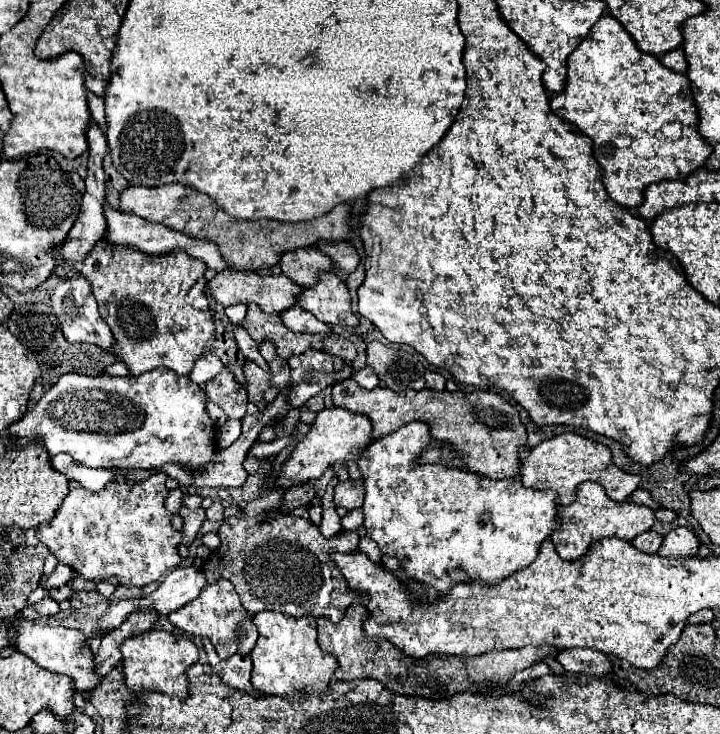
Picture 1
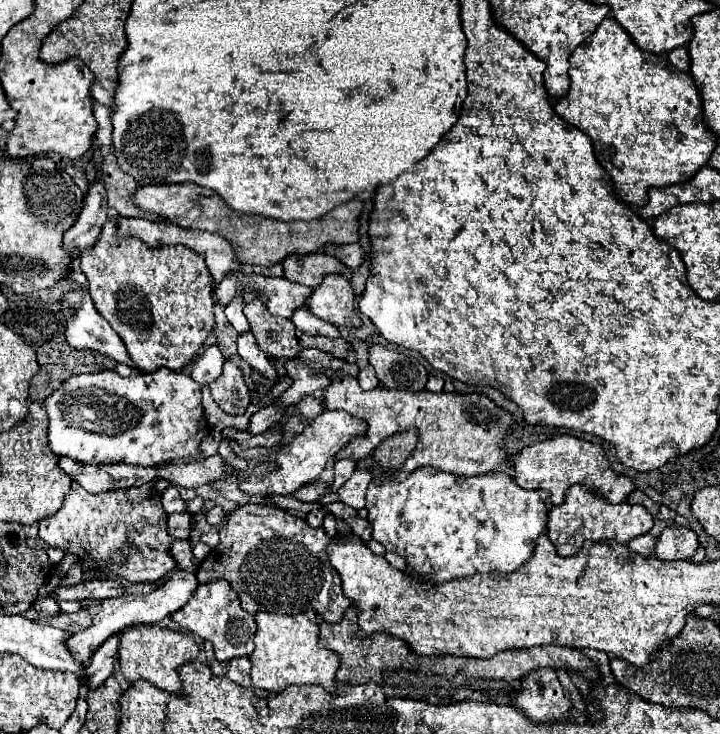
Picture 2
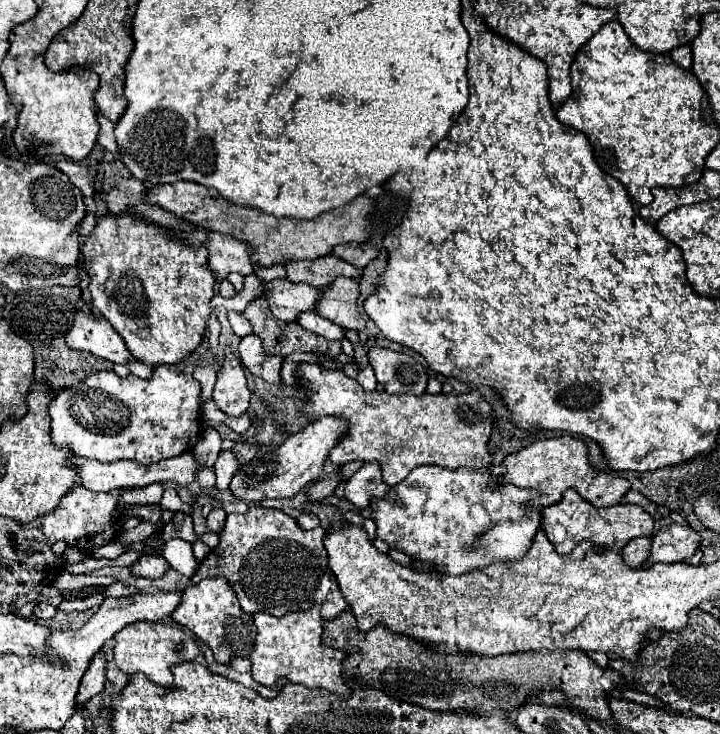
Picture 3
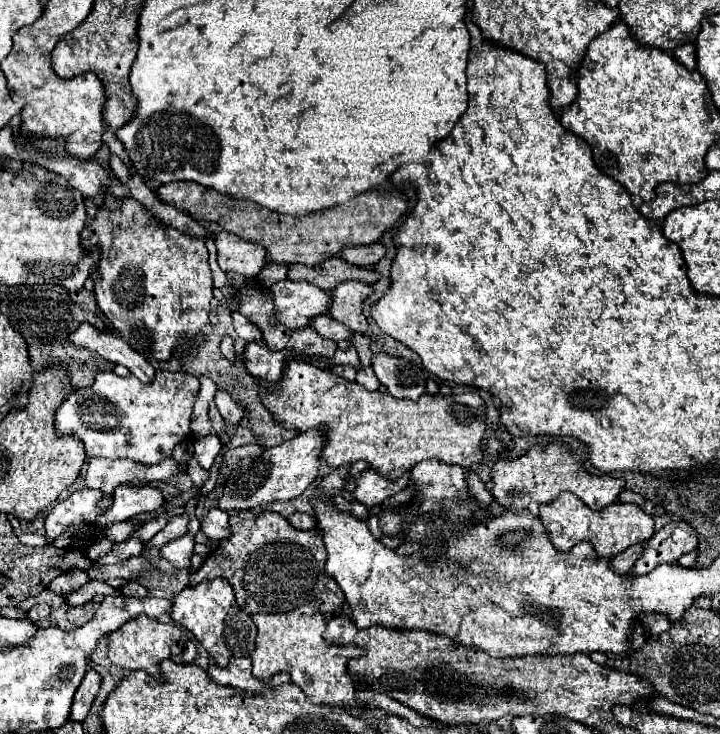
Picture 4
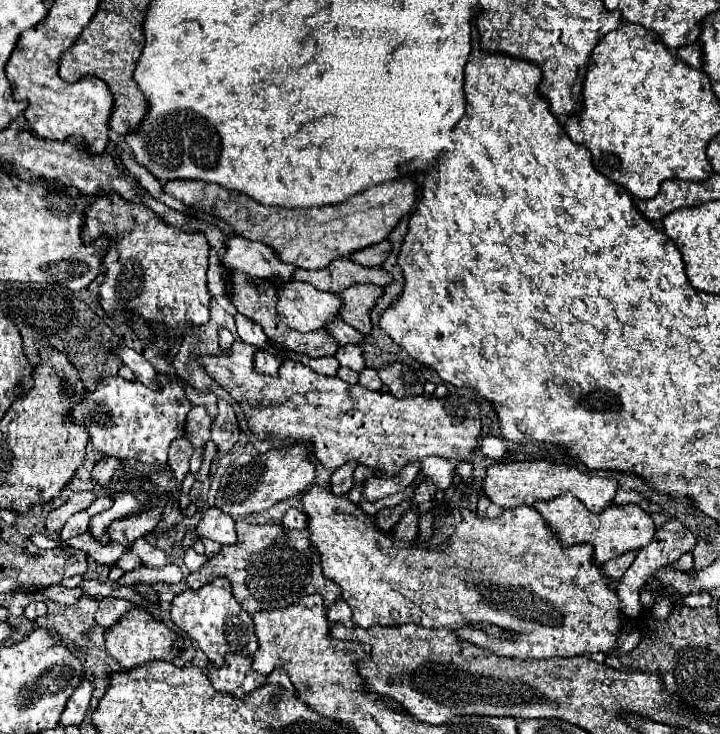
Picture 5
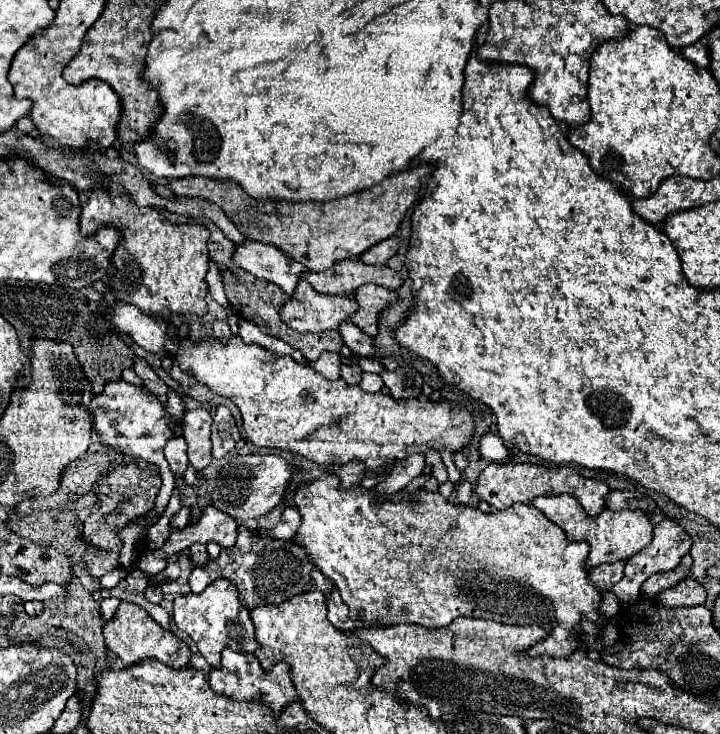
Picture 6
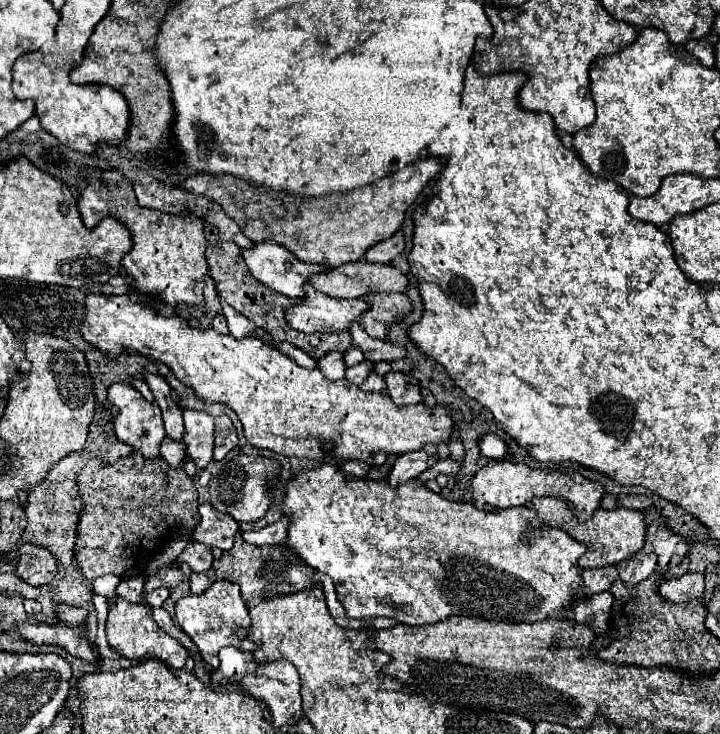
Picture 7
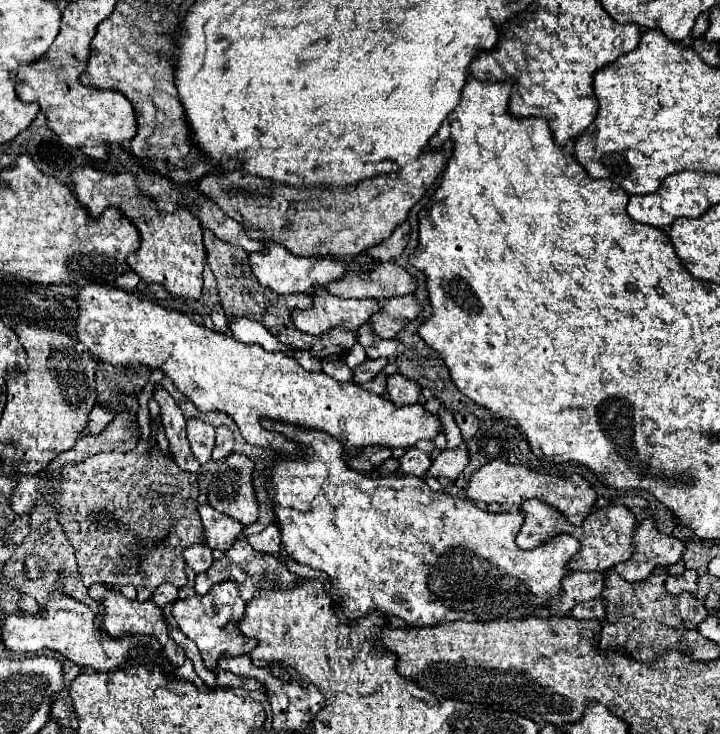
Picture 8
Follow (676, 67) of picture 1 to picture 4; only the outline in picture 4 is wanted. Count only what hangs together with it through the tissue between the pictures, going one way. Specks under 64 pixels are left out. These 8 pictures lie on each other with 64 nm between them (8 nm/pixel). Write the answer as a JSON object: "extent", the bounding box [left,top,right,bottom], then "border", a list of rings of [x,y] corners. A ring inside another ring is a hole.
{"extent":[674,44,696,70],"border":[[[694,44],[678,46],[678,48],[674,50],[674,56],[676,56],[688,70],[696,70],[696,46],[694,46]]]}

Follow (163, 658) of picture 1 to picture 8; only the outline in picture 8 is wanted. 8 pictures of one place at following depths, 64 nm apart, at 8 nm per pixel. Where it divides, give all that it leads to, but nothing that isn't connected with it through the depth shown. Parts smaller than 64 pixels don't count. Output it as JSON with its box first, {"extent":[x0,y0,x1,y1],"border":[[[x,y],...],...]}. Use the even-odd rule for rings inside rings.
{"extent":[90,584,186,666],"border":[[[94,584],[90,586],[90,596],[94,600],[100,600],[104,604],[104,630],[118,638],[120,634],[154,634],[158,638],[158,642],[164,646],[162,648],[162,654],[166,654],[166,658],[174,664],[174,666],[182,666],[186,656],[184,656],[184,650],[174,644],[174,640],[170,638],[168,634],[168,626],[164,622],[164,612],[160,606],[156,606],[152,600],[144,600],[144,602],[138,602],[138,600],[128,600],[120,590],[104,590],[108,586],[104,584]]]}

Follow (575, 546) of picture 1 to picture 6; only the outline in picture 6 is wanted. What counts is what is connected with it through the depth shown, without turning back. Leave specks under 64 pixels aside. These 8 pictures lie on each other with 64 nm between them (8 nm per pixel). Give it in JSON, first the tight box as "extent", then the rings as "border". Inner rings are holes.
{"extent":[532,494,652,568],"border":[[[560,494],[560,496],[540,496],[534,498],[532,504],[556,526],[560,526],[566,536],[572,542],[588,542],[590,544],[590,554],[586,558],[586,566],[594,568],[606,562],[618,562],[618,560],[628,560],[634,554],[638,554],[644,546],[650,544],[652,540],[652,524],[648,516],[642,510],[620,510],[612,512],[604,508],[598,516],[586,516],[582,512],[582,506],[578,500],[574,500],[570,494]]]}

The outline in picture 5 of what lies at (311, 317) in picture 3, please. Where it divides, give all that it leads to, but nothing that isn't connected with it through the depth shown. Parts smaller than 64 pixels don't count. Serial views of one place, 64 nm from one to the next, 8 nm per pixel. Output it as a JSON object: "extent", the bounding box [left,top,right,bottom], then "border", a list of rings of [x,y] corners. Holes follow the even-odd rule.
{"extent":[326,318,364,346],"border":[[[342,318],[332,320],[332,322],[326,326],[326,330],[328,330],[334,338],[338,338],[338,342],[340,342],[342,346],[346,346],[346,344],[360,346],[360,342],[364,340],[364,336],[362,336],[358,330],[354,330],[350,324],[346,324]]]}

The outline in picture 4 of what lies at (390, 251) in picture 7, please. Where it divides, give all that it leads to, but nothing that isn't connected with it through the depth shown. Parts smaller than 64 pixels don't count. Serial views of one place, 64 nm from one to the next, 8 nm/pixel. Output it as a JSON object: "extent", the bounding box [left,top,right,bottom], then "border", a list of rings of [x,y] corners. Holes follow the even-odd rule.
{"extent":[340,244,386,268],"border":[[[370,244],[370,246],[348,246],[340,252],[340,256],[356,266],[362,268],[374,268],[386,254],[386,248],[382,244]]]}

